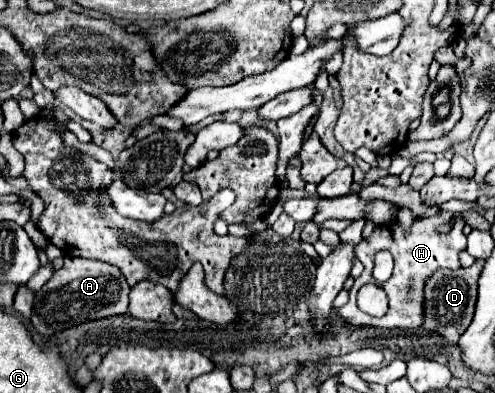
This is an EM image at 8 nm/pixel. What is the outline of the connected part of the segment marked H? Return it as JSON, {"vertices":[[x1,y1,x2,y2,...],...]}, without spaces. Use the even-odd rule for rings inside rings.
{"vertices":[[443,212,441,216,433,216,433,218,419,218,411,232,409,234,403,234,401,232,401,226,397,222,393,224,387,224,387,226,381,226,379,230,375,228,371,238,369,240,361,240,357,244,357,250,355,250,355,256,363,262,365,270,359,278,355,278,355,284,353,288,349,290,351,296,349,296,349,302,339,308,339,316,349,320,351,324,357,324,357,326,377,326,377,328,419,328,421,322,423,322,423,286,425,286,425,280,437,270,437,268,451,268,451,270,457,270,459,268,459,258,457,254,465,248,467,244,467,236,463,234,463,226,465,222,463,220,455,220,451,230,449,232,439,232,439,226,441,224,449,224,453,222,453,212],[377,250,389,250,395,258,395,270,393,270,393,276,381,284,381,288,387,292,389,296,389,310,385,316,381,318,373,318,373,316,367,316,365,312,359,312,357,304,355,304,355,298,357,298,357,290,367,284,367,282,375,282,373,278,373,266,375,266,375,252]]}

